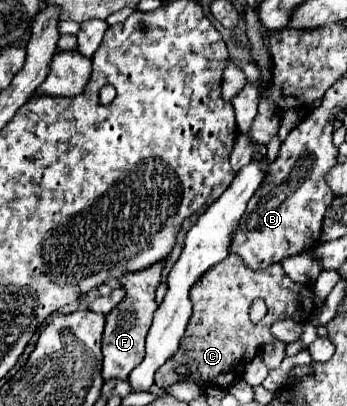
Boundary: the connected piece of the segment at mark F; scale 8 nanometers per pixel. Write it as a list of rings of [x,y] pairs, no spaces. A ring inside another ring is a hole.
[[[159,262],[159,266],[151,266],[151,270],[139,270],[139,274],[123,274],[119,278],[121,288],[125,290],[127,298],[107,314],[105,322],[105,332],[103,332],[103,378],[119,378],[127,380],[129,372],[141,364],[145,356],[145,336],[149,332],[149,326],[153,322],[153,314],[157,310],[155,302],[155,288],[161,282],[161,272],[163,272],[165,262]]]

